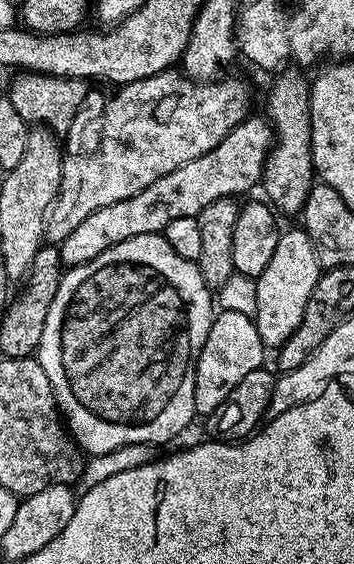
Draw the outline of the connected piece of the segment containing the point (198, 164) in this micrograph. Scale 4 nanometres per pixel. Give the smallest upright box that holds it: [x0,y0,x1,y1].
[59,118,273,269]

